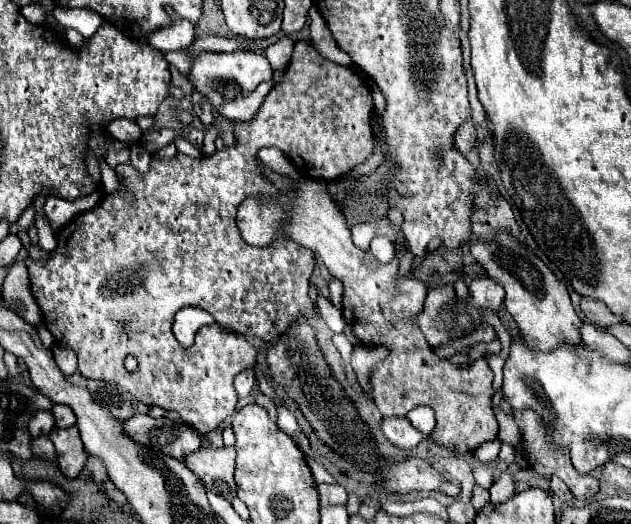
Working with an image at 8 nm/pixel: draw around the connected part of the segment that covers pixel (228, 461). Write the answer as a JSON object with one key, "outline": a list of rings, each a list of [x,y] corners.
{"outline":[[[201,449],[187,457],[187,467],[205,483],[213,493],[229,493],[227,499],[235,499],[235,449]]]}

